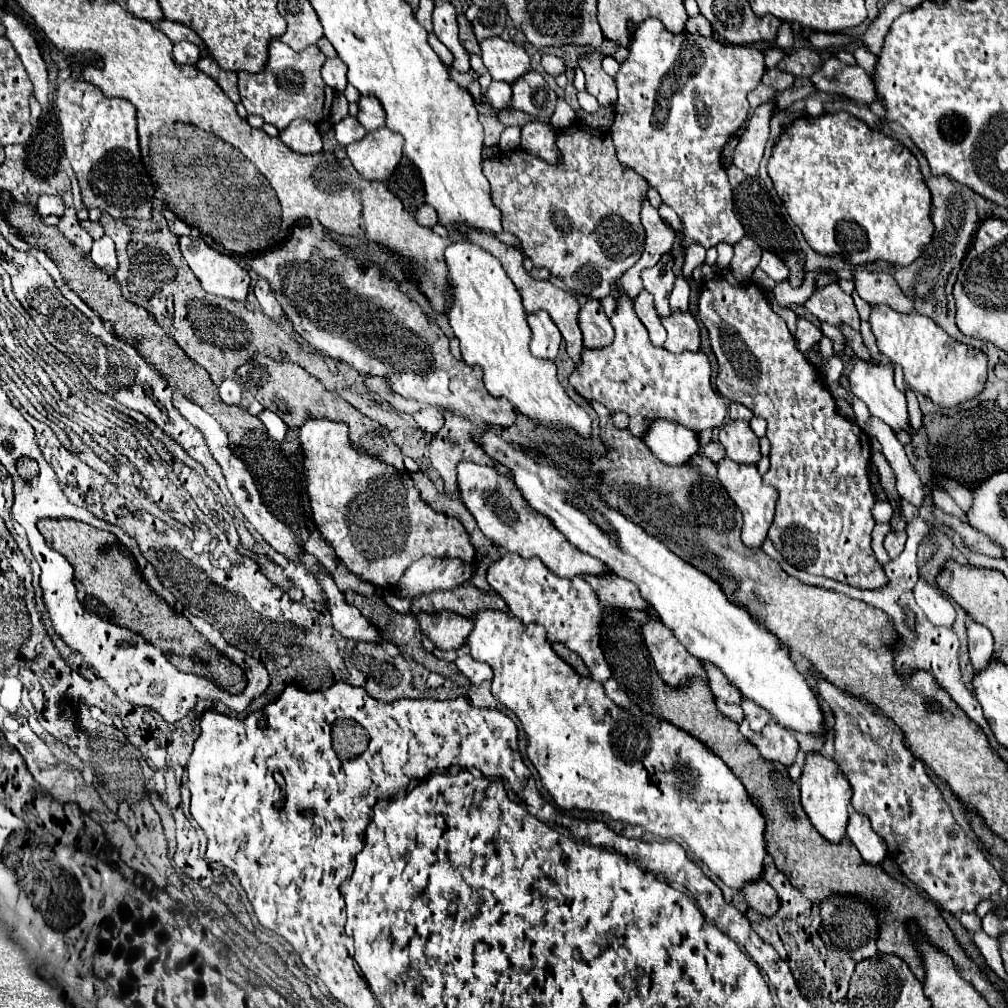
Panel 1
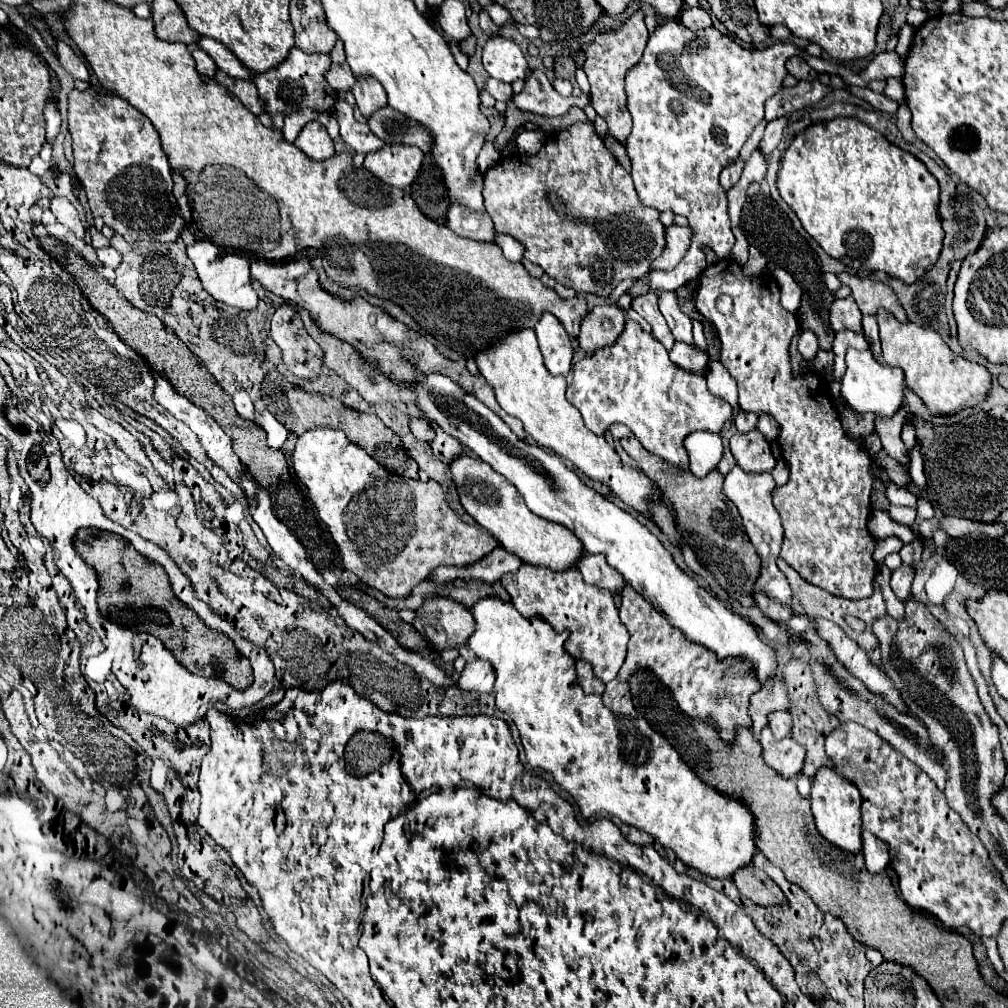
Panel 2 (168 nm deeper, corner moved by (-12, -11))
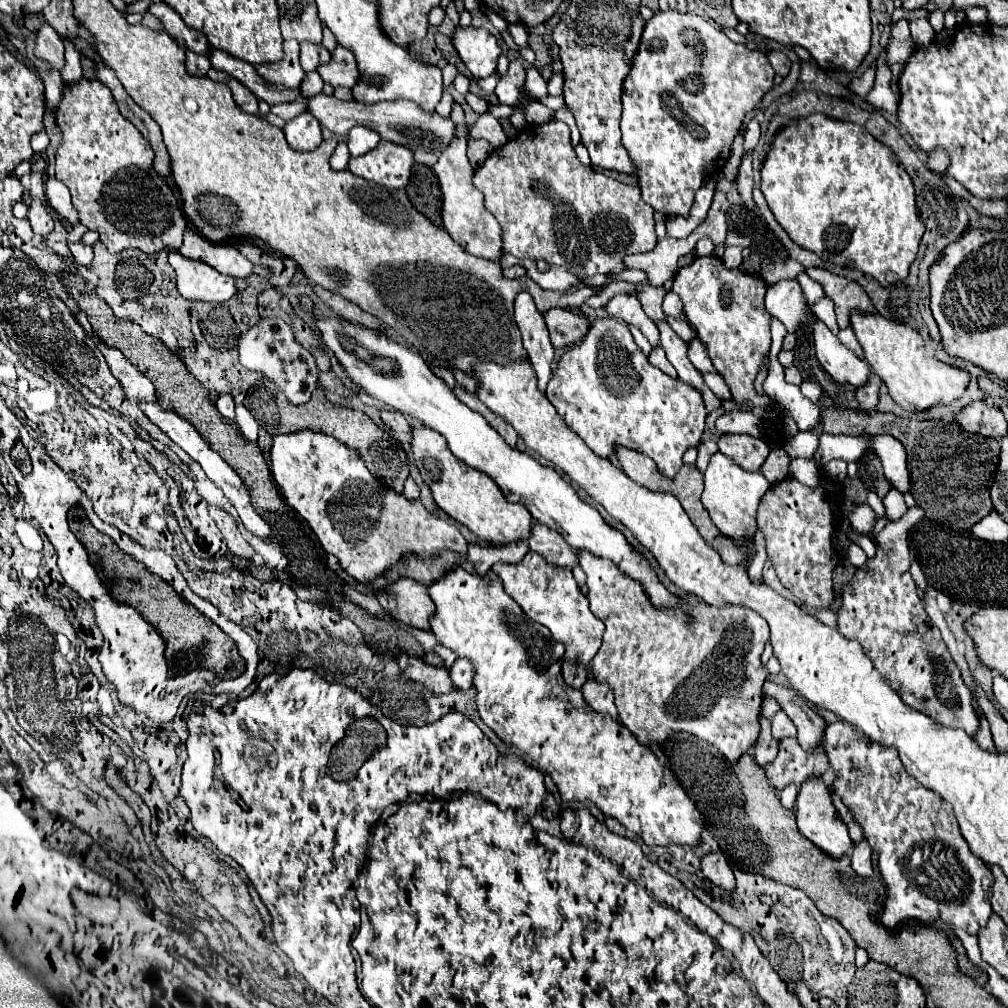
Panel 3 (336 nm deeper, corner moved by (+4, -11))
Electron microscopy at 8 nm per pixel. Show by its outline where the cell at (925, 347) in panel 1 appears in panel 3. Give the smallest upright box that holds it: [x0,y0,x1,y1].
[852,312,970,412]

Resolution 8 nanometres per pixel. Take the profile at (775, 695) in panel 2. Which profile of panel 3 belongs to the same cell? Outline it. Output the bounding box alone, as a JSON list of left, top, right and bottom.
[764,680,826,750]

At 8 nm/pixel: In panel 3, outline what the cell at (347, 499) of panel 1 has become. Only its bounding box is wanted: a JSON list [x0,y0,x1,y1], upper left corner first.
[270,430,468,582]

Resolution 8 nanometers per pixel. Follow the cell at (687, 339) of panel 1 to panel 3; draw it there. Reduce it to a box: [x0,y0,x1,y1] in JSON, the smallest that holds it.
[648,346,676,378]

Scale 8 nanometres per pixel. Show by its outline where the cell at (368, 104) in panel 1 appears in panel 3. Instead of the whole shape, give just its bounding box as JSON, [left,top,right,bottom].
[318,46,358,88]

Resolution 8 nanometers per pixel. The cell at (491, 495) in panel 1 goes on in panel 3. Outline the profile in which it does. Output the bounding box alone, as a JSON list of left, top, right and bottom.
[410,426,534,544]

